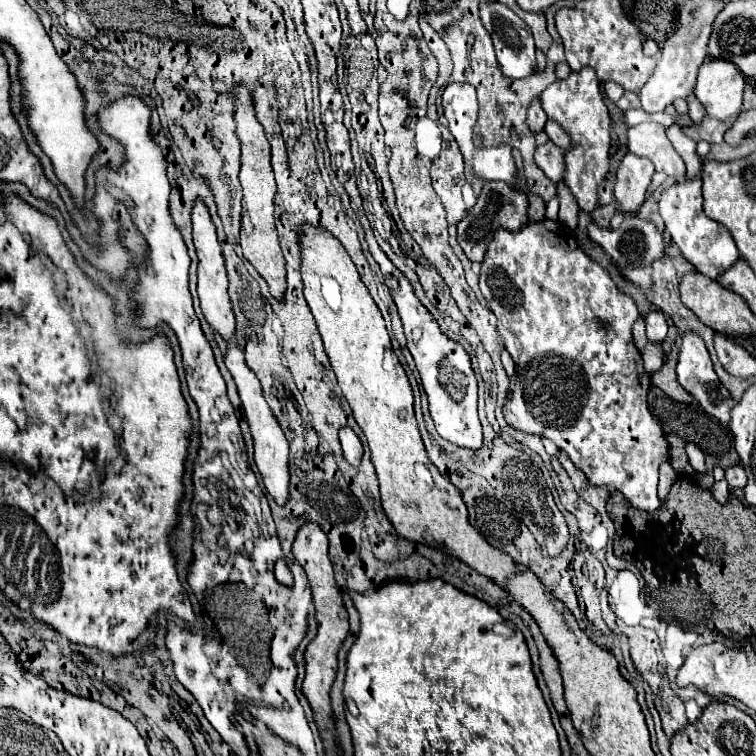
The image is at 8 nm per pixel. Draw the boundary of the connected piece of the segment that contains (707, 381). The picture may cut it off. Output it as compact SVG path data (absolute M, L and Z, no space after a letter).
M688 331L682 335L682 345L680 345L680 355L678 355L678 383L694 397L698 399L700 407L720 419L722 423L728 423L730 421L730 409L734 407L734 401L728 393L728 389L724 389L714 373L714 367L712 367L712 361L710 361L710 355L708 355L708 349L704 345L704 339L698 337L696 331Z

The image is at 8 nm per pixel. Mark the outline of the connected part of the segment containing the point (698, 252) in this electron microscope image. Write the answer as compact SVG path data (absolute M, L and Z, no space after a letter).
M694 177L694 179L686 179L684 183L674 183L670 187L666 187L662 191L660 197L660 215L666 223L666 229L670 231L672 243L678 245L678 249L682 251L682 255L706 277L716 279L720 273L724 273L738 257L738 247L734 245L734 239L730 235L730 231L722 225L708 219L704 215L702 209L702 179Z

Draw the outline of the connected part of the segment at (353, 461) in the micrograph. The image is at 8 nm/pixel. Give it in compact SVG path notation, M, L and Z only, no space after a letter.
M342 427L340 429L340 443L342 443L342 451L344 451L346 461L350 465L358 465L360 457L362 457L362 443L360 443L358 435L350 427Z

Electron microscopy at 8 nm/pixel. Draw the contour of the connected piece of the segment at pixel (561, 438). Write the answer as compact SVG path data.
M530 221L526 223L520 231L508 231L508 229L498 229L494 233L492 243L488 245L486 257L482 261L482 271L480 271L480 291L486 297L490 309L494 311L496 319L498 319L498 335L502 337L504 349L512 355L514 363L516 363L516 371L510 377L510 391L508 391L508 399L504 403L504 417L508 421L508 425L512 425L514 429L526 431L526 433L534 433L540 437L546 437L550 441L554 441L560 449L564 449L568 453L568 457L572 459L572 463L586 473L588 481L592 485L606 485L610 487L610 491L620 491L632 507L642 509L642 511L656 511L660 507L660 499L656 495L656 487L658 487L658 467L660 463L670 459L670 447L666 441L666 433L662 429L662 423L652 415L650 405L648 405L648 391L652 387L650 375L644 369L644 361L642 355L632 339L632 327L634 321L638 317L638 309L636 303L624 295L612 281L612 277L608 275L606 269L602 269L594 259L590 259L576 243L576 239L572 237L570 229L566 229L564 225L560 225L558 221Z

